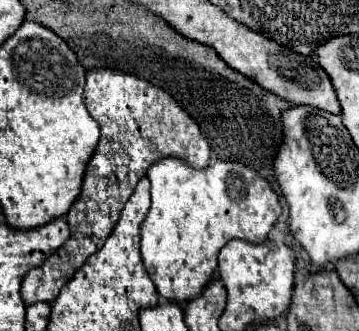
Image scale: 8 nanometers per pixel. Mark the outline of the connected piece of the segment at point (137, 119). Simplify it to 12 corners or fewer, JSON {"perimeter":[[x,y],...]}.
{"perimeter":[[87,72],[101,126],[71,236],[23,278],[25,304],[53,302],[105,244],[159,158],[193,168],[211,148],[159,86]]}

